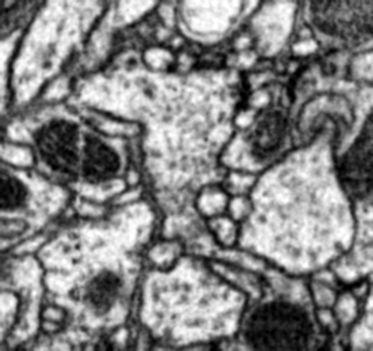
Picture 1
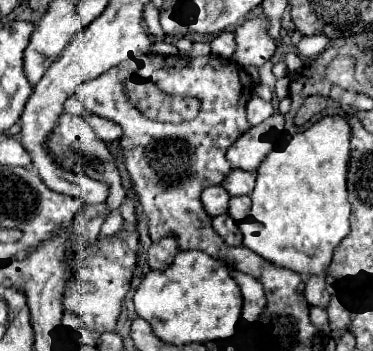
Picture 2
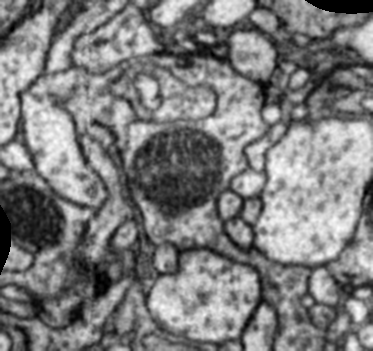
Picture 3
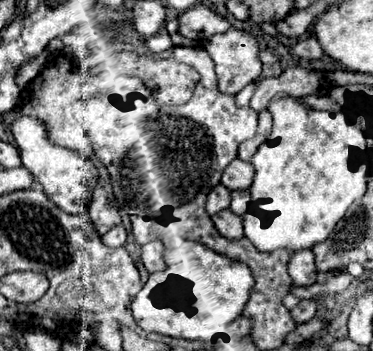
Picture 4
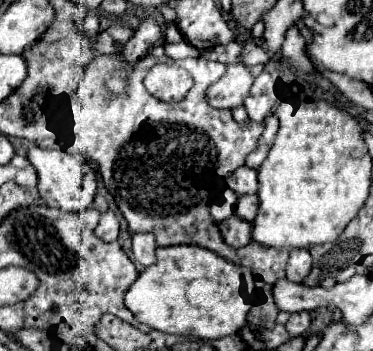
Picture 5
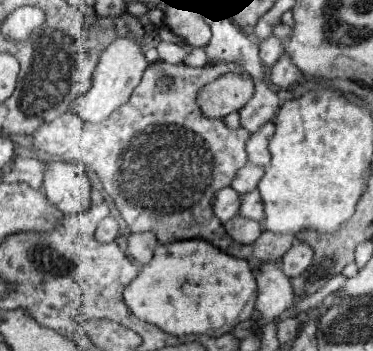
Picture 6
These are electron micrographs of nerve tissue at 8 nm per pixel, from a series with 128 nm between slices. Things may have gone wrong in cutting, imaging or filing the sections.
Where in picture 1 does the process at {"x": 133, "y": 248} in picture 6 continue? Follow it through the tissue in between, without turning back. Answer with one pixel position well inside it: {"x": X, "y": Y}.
{"x": 163, "y": 254}

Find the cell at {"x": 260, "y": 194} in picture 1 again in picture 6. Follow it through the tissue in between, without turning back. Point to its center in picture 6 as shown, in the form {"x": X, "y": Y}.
{"x": 321, "y": 157}

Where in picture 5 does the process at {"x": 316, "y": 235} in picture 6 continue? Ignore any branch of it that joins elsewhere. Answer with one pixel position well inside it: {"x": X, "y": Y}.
{"x": 360, "y": 246}

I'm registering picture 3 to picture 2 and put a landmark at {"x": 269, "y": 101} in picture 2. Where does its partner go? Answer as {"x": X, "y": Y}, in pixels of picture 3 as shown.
{"x": 278, "y": 103}

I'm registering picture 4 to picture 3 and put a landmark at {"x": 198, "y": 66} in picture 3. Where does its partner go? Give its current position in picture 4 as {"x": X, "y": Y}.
{"x": 186, "y": 57}

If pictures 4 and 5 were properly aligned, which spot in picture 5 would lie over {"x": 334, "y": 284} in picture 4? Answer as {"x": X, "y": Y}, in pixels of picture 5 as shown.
{"x": 337, "y": 290}

